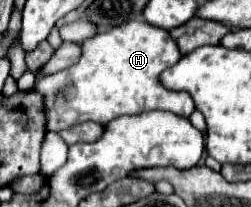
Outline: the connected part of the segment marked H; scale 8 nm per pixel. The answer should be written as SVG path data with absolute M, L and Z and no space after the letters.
M142 20L134 22L124 22L120 26L114 26L106 32L98 32L92 38L82 42L82 54L80 60L70 66L68 70L60 70L52 76L42 76L34 84L34 92L38 92L44 98L44 114L48 120L46 130L48 132L58 132L70 126L76 126L80 122L98 122L98 124L108 124L112 118L124 116L124 114L140 114L148 110L168 110L172 114L188 118L194 112L194 102L190 94L184 92L168 92L160 86L158 76L166 68L174 66L182 58L176 42L172 42L172 36L164 32L158 26L152 26Z

